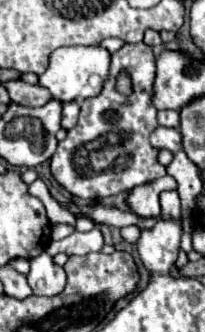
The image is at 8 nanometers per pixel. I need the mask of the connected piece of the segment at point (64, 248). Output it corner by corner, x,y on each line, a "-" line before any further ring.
98,228
90,230
90,232
78,232
74,230
70,236
62,238
62,240
52,240
46,248
46,252
50,256
56,256
58,252
64,252
68,256
84,256
90,252
100,252
104,248
104,236

